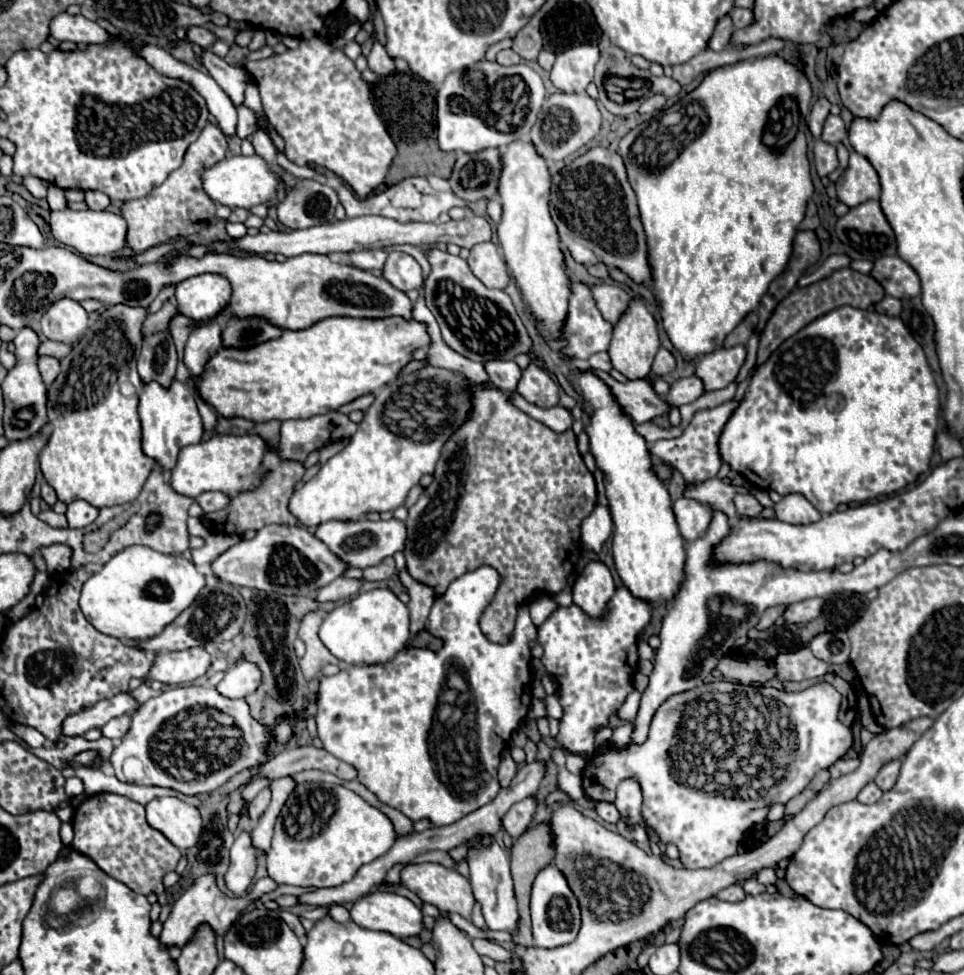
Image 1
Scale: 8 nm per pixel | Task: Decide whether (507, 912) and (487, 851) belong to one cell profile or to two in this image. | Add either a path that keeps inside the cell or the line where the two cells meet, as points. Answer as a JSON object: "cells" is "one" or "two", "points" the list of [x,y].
{"cells":"one","points":[[506,879]]}

